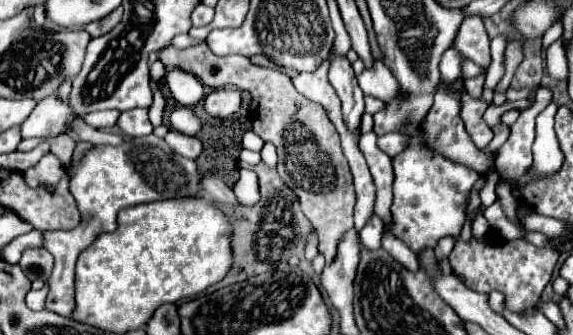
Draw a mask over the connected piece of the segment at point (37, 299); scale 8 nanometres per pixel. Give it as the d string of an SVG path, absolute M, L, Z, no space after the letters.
M43 287L43 289L39 289L39 291L31 289L31 291L27 293L27 297L25 297L27 307L29 307L29 309L33 309L33 311L43 309L43 303L45 303L45 297L47 297L47 291L49 291L47 287Z

